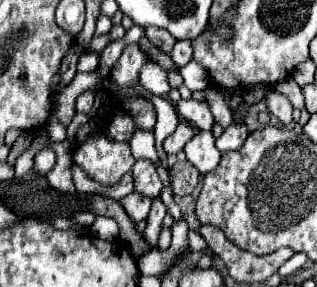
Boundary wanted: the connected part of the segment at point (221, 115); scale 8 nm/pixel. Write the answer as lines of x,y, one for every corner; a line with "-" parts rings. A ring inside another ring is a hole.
205,88
205,102
211,106
217,124
221,124
223,128
231,124
231,110
217,88

